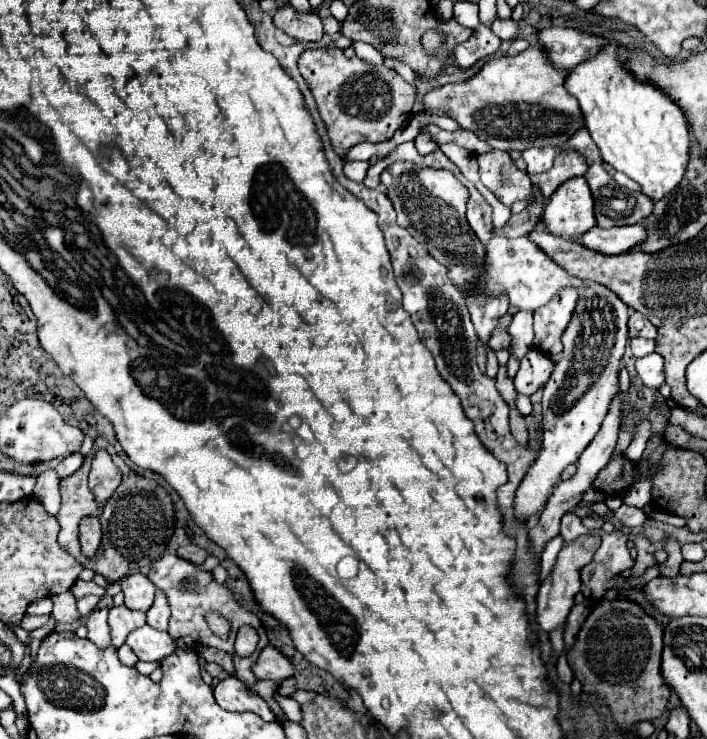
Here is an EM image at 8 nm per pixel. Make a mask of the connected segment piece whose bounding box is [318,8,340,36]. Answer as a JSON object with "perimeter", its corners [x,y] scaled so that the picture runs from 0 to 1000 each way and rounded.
{"perimeter":[[[453,11],[450,14],[450,19],[453,19],[453,24],[455,24],[455,30],[458,30],[458,43],[461,46],[475,46],[478,41],[481,41],[481,30],[467,19],[467,14],[464,11]]]}

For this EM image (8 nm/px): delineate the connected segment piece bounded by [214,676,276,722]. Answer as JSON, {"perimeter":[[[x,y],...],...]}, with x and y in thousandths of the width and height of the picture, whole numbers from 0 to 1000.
{"perimeter":[[[334,915],[311,920],[308,928],[303,931],[303,942],[317,961],[354,961],[376,977],[390,974],[382,955],[365,939],[351,936],[348,928],[339,920],[334,920]]]}

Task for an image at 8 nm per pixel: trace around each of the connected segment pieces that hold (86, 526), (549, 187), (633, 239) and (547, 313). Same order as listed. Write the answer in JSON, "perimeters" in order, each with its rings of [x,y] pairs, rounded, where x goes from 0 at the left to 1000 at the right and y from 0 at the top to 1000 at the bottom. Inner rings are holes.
{"perimeters":[[[[122,698],[122,701],[113,706],[110,731],[113,731],[116,747],[119,747],[122,752],[133,752],[133,750],[136,750],[136,742],[139,742],[141,731],[144,731],[144,720],[141,720],[141,706],[139,706],[139,701]]],[[[789,206],[784,225],[769,235],[750,238],[750,244],[758,254],[764,254],[767,265],[775,271],[792,249],[798,249],[803,241],[826,238],[829,230],[832,230],[832,222],[829,222],[823,208],[818,208],[818,206]]],[[[905,303],[900,306],[874,306],[874,309],[849,309],[840,306],[835,309],[832,317],[809,322],[820,330],[829,330],[829,336],[837,336],[840,341],[854,341],[854,344],[880,344],[891,338],[894,333],[911,327],[914,314]]],[[[798,390],[784,406],[778,406],[772,414],[755,422],[758,474],[775,482],[786,482],[795,476],[792,455],[798,452],[798,444],[803,444],[803,433],[809,430],[815,406],[818,406],[818,395],[812,390]]]]}

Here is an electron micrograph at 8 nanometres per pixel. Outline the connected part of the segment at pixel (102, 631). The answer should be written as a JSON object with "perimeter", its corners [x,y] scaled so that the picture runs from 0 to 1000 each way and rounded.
{"perimeter":[[[136,823],[124,839],[124,866],[130,866],[139,877],[153,877],[158,871],[158,858],[153,855],[153,823]]]}

